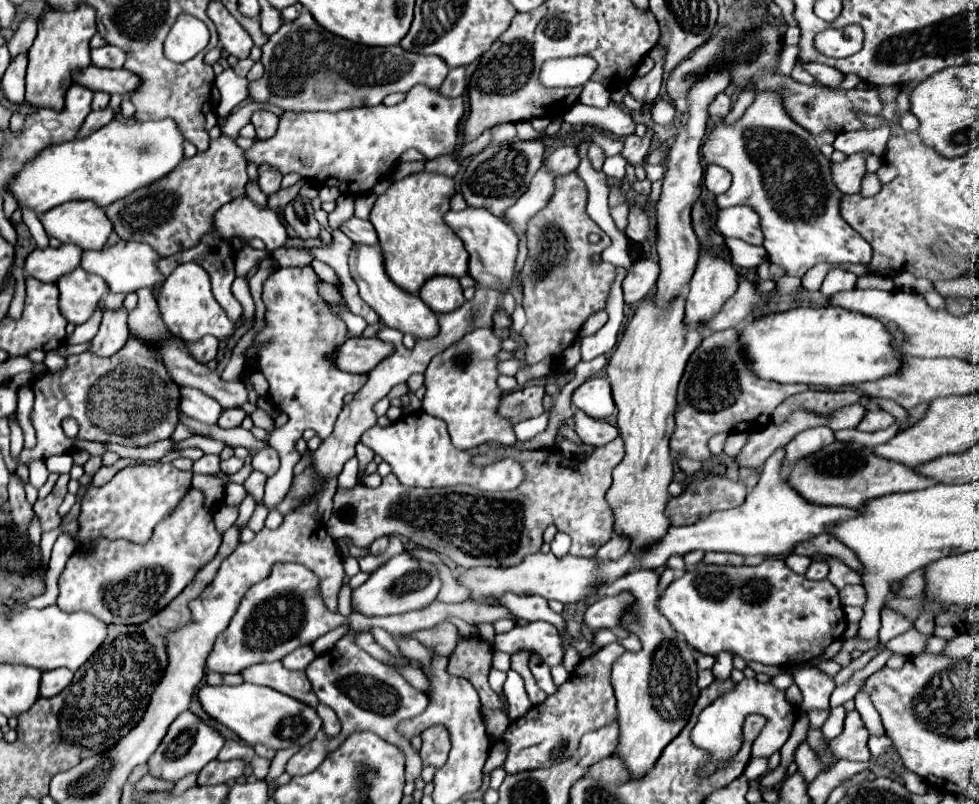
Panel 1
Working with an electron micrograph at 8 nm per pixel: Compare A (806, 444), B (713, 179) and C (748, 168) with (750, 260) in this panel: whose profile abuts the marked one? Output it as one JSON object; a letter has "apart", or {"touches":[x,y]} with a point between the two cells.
{"A":"apart","B":"apart","C":{"touches":[766,251]}}

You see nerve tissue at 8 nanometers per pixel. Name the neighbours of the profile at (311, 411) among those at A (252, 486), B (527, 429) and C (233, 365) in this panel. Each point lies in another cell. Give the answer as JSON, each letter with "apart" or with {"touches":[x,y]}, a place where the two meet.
{"A":{"touches":[264,488]},"B":"apart","C":{"touches":[246,362]}}

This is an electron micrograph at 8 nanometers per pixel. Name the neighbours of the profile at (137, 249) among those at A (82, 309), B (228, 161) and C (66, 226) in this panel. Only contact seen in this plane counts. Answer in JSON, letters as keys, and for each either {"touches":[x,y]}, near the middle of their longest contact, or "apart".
{"A":{"touches":[97,276]},"B":{"touches":[151,246]},"C":{"touches":[93,249]}}

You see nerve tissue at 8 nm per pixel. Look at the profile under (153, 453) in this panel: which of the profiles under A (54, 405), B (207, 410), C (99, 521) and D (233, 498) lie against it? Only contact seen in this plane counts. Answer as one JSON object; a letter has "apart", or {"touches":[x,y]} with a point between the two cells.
{"A":{"touches":[138,446]},"B":"apart","C":{"touches":[151,462]},"D":"apart"}

